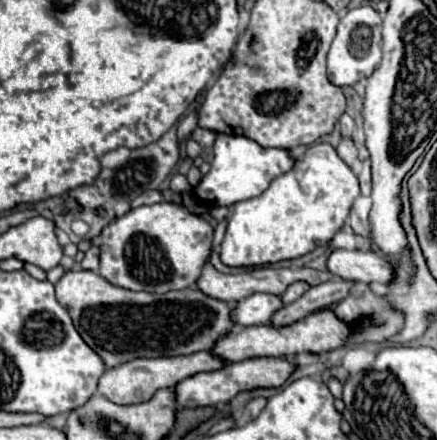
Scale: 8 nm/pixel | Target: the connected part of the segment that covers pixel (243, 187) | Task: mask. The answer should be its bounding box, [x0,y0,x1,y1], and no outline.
[194,134,294,206]

